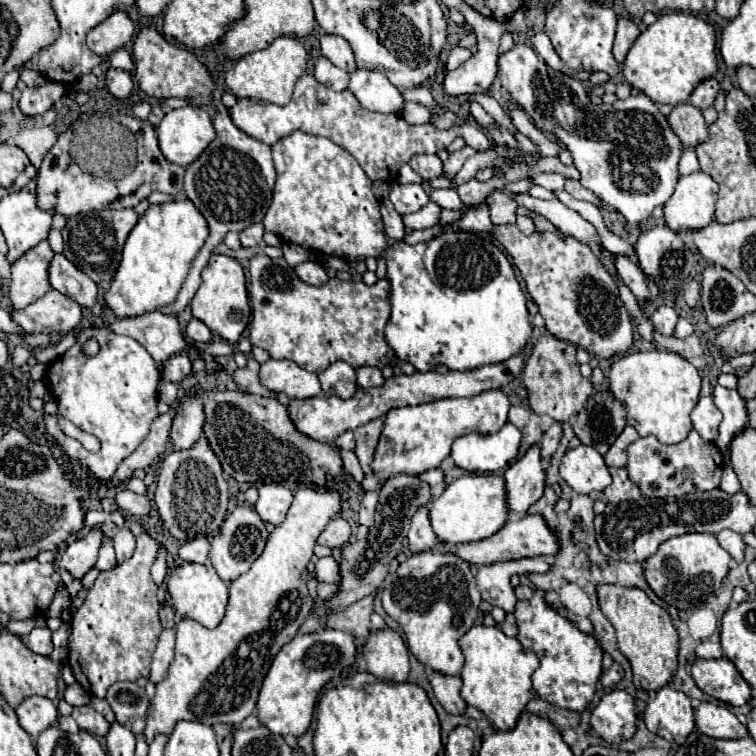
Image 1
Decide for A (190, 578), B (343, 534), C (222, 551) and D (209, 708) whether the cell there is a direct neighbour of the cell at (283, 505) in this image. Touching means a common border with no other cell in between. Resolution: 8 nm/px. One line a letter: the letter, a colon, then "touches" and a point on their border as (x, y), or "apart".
A: apart
B: apart
C: touches (261, 518)
D: touches (287, 512)

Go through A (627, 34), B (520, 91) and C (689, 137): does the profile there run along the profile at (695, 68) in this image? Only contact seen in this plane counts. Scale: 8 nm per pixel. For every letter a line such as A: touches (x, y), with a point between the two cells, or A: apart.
A: touches (630, 47)
B: touches (648, 97)
C: touches (680, 102)

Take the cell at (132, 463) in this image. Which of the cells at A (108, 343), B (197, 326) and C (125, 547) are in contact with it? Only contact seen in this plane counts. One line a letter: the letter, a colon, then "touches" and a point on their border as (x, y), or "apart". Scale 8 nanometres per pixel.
A: touches (135, 448)
B: apart
C: apart

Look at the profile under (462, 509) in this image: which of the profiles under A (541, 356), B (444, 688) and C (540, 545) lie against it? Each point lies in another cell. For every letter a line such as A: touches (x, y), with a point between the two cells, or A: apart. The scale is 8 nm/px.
A: apart
B: apart
C: touches (481, 538)

